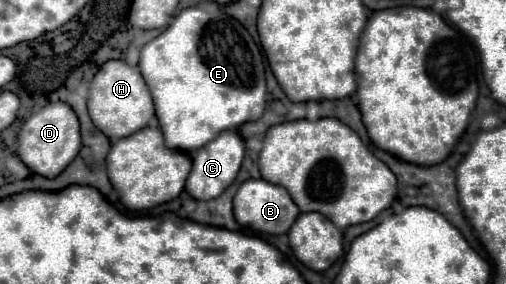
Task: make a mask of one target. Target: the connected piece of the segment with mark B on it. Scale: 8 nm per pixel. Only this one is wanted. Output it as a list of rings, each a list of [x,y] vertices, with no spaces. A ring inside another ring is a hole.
[[[248,179],[240,185],[240,189],[234,195],[234,217],[242,227],[248,227],[258,233],[270,233],[270,235],[282,235],[288,233],[294,219],[300,215],[298,207],[290,199],[288,191],[280,185],[272,185],[264,179]]]

